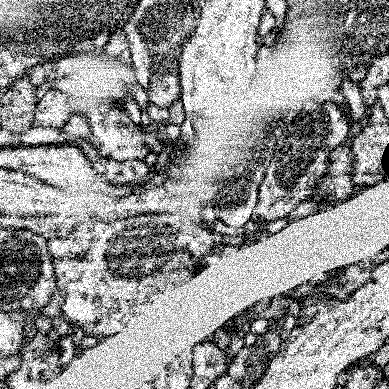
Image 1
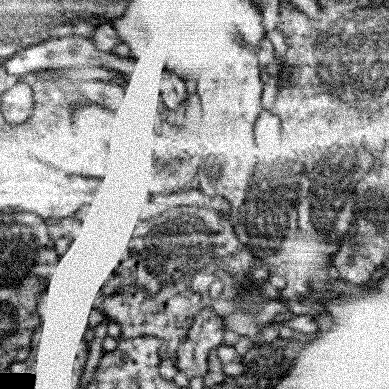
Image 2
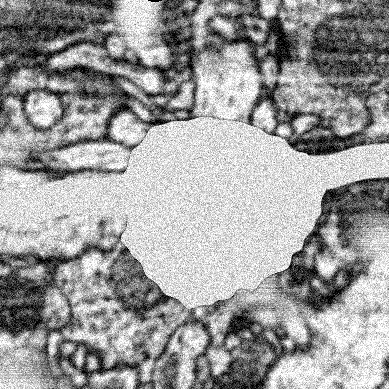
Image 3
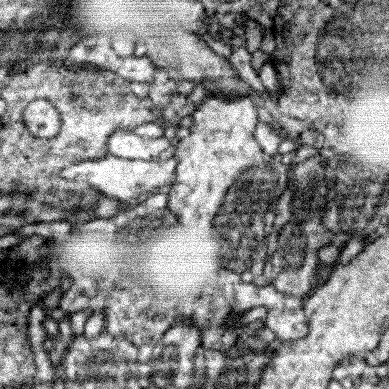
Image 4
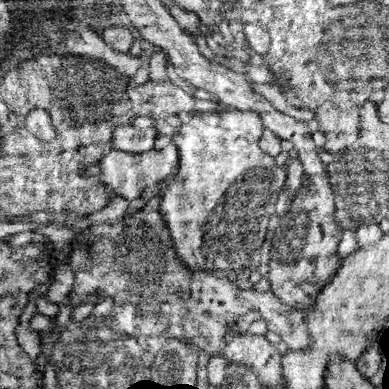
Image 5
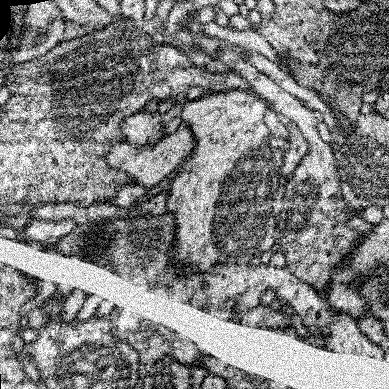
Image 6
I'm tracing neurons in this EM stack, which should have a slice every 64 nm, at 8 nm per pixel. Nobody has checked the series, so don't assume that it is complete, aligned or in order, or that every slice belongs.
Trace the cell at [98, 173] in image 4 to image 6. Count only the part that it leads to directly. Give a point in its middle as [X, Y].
[151, 166]

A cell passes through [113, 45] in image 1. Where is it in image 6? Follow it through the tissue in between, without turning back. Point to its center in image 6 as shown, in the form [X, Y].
[133, 8]

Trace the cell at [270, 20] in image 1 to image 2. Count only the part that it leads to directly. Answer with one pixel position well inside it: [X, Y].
[267, 52]

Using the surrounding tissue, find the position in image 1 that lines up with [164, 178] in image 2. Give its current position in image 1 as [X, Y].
[122, 181]

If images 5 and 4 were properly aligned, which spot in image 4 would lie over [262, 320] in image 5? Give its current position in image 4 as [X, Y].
[265, 316]

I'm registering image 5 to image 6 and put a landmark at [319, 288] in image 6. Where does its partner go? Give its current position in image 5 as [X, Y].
[309, 318]

